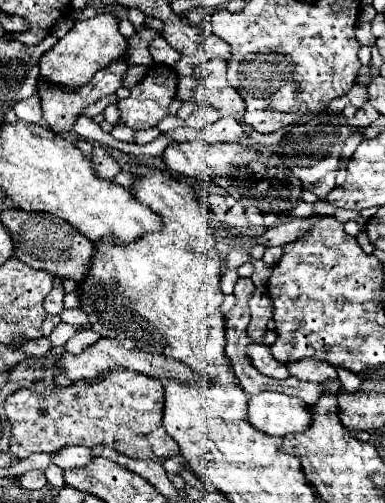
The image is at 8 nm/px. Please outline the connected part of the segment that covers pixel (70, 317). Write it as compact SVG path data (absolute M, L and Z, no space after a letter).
M79 307L77 309L65 309L61 313L61 321L63 323L69 323L69 325L87 325L87 313L81 311Z

